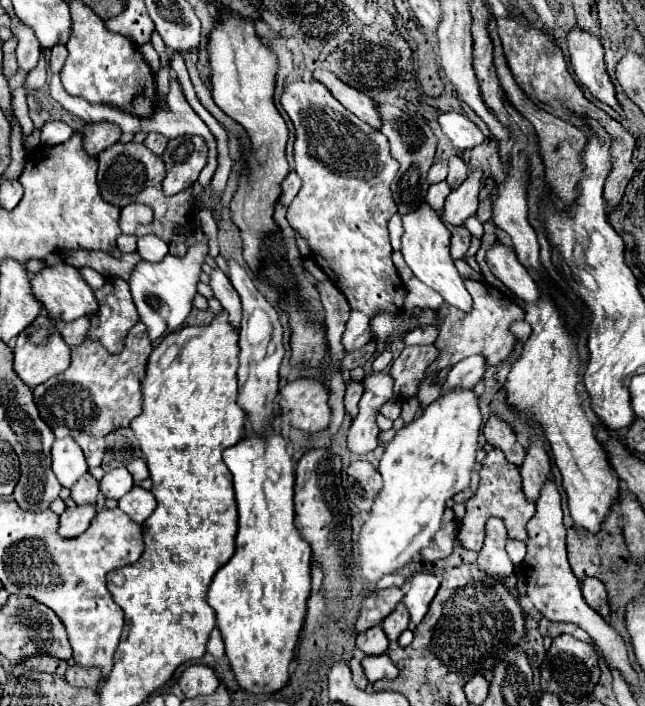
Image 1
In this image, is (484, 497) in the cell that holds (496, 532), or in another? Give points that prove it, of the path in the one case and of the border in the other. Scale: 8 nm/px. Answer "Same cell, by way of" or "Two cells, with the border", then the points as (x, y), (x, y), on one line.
Two cells, with the border (479, 553), (484, 544), (485, 524), (491, 516), (498, 516), (503, 519), (508, 530), (508, 537)

